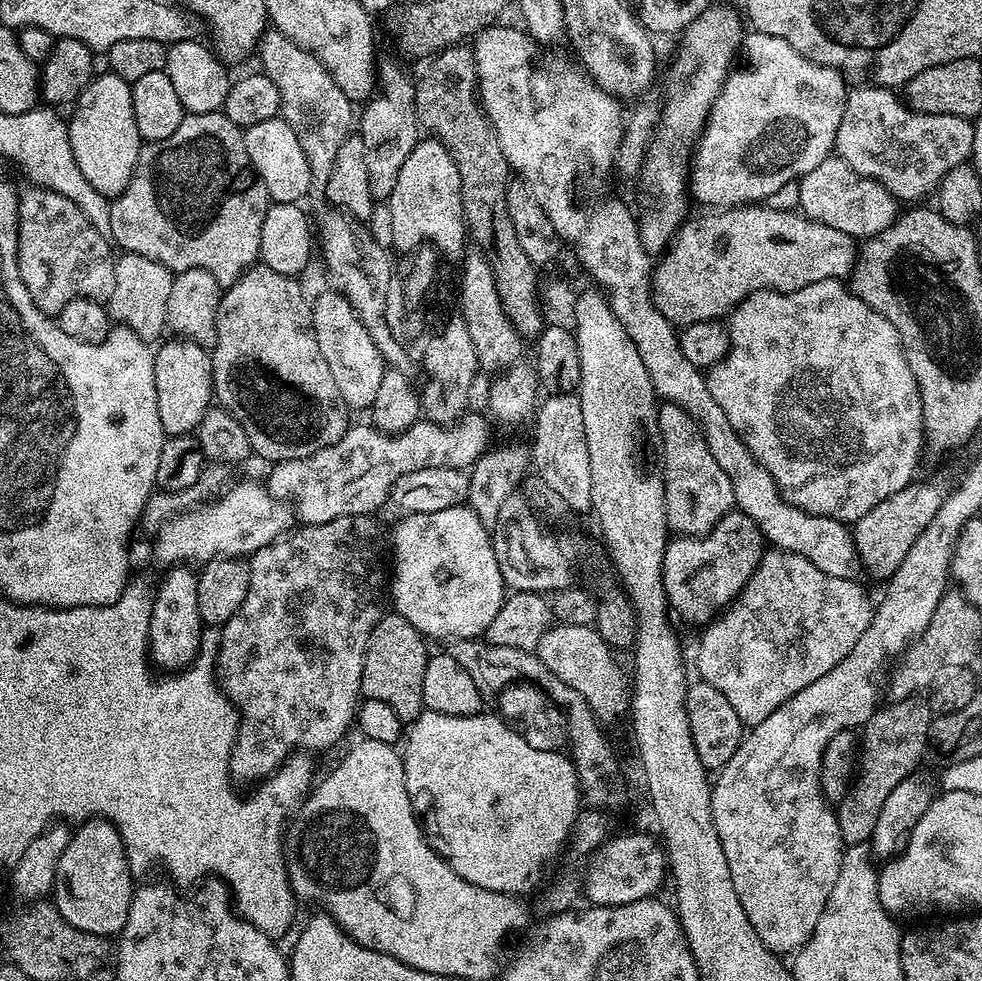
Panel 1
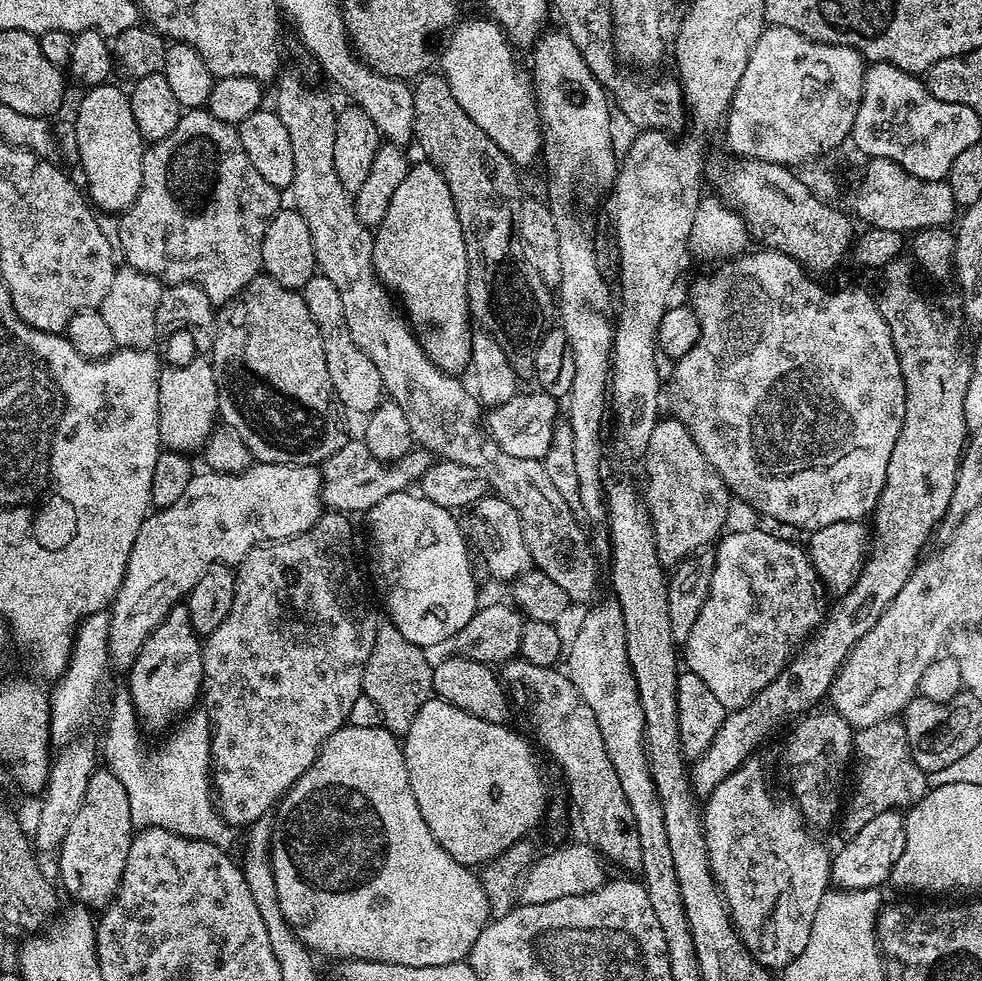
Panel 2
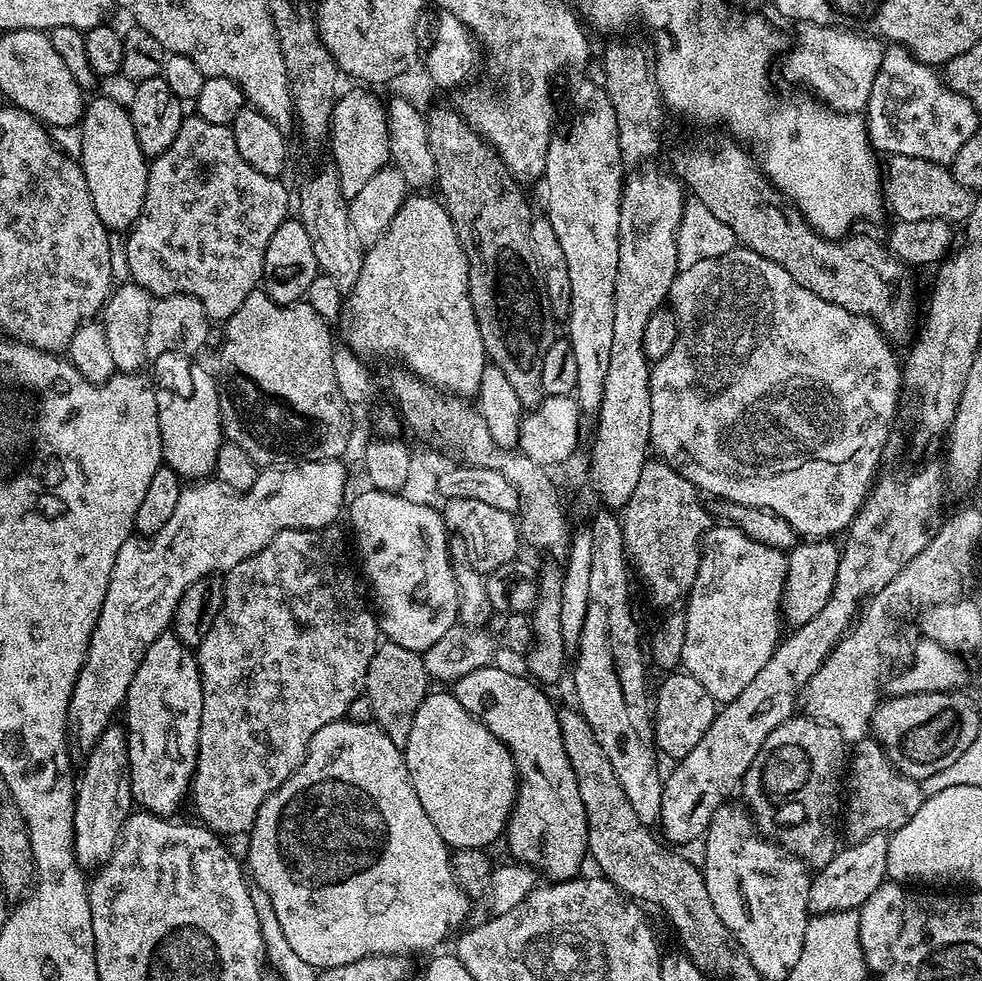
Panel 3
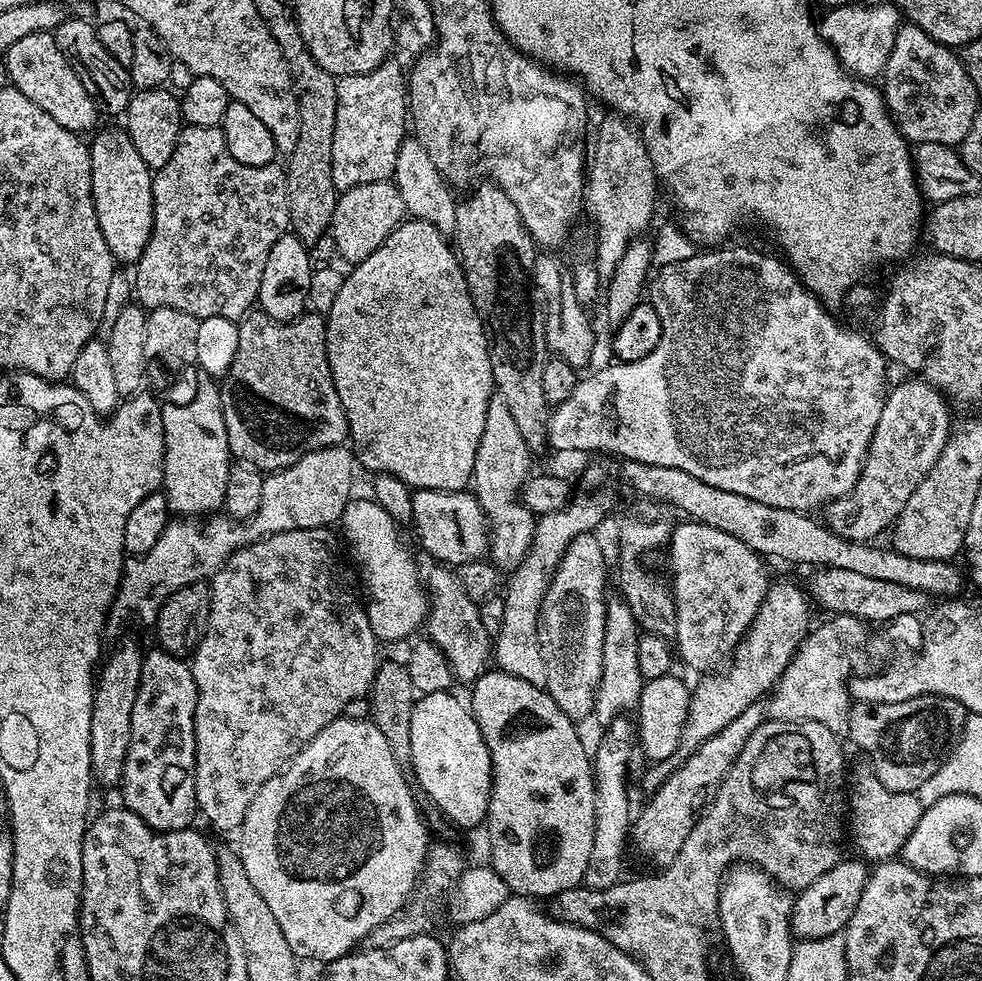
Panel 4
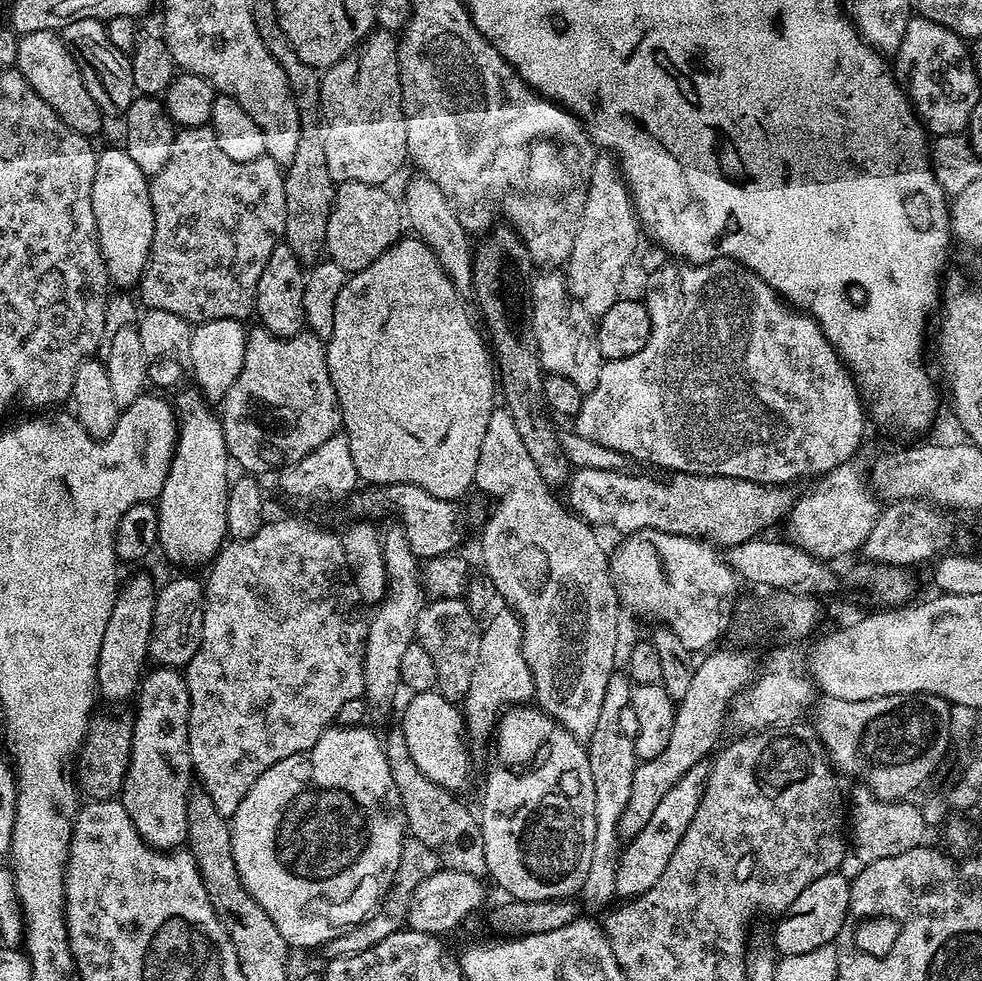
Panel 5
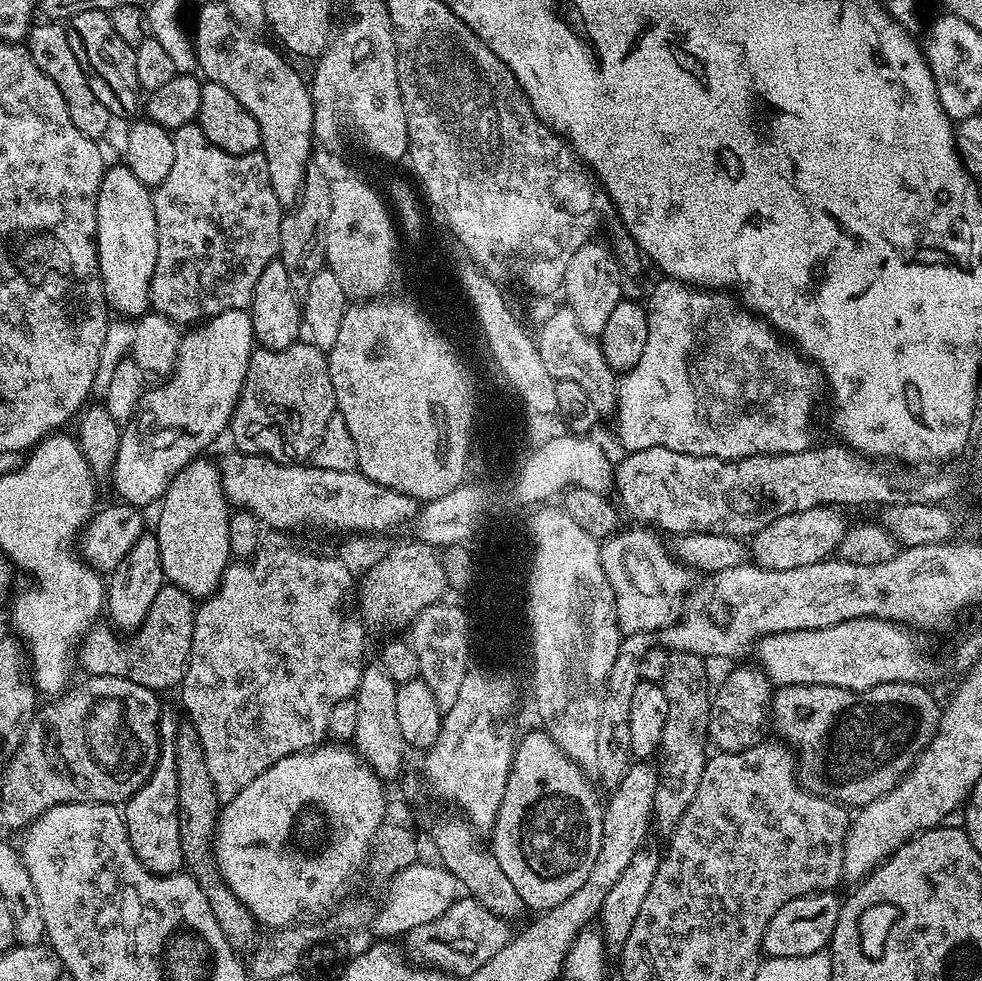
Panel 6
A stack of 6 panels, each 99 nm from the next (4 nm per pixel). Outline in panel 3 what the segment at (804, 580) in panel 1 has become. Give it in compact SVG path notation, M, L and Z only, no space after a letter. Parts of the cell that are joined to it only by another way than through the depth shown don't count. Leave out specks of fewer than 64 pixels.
M713 526L704 534L700 554L700 568L692 587L686 593L683 605L686 640L682 642L681 665L721 705L729 704L770 662L777 644L782 639L782 601L784 599L784 583L788 577L788 557L774 546L766 546L754 538L750 538L735 526Z

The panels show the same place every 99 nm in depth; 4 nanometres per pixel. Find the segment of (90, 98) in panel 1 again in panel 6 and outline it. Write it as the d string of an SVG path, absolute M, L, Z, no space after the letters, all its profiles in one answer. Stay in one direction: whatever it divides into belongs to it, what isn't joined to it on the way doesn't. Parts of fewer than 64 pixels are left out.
M123 162L104 169L96 203L96 253L109 309L124 318L143 316L150 308L150 278L158 258L158 222L154 218L152 192L134 178Z

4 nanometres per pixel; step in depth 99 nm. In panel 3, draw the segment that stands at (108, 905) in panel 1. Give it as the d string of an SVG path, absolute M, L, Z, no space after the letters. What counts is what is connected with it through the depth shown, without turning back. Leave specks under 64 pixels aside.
M116 722L109 726L94 742L94 746L87 749L88 761L84 764L84 773L78 776L75 785L76 805L74 806L74 838L76 839L76 860L81 868L95 870L108 859L108 855L116 849L116 842L120 838L120 832L124 828L129 816L134 811L132 799L132 787L128 777L128 734L123 727Z

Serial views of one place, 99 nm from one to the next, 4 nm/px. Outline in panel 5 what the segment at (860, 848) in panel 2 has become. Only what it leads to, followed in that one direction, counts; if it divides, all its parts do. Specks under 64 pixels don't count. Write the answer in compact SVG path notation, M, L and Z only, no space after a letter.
M839 871L818 878L779 917L776 924L776 944L774 948L781 957L806 954L822 946L833 943L839 936L842 926L849 920L848 907L852 901L852 885L849 877L840 876Z

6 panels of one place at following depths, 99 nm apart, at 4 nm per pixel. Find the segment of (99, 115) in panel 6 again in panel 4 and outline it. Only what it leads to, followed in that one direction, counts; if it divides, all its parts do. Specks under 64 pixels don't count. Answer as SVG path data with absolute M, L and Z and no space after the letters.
M52 32L29 34L27 38L14 42L14 46L3 53L2 62L8 71L11 87L22 90L22 94L26 94L34 106L42 106L42 110L46 110L46 114L50 114L58 126L77 134L91 133L97 127L98 109L94 98L86 94L86 86L82 86L78 74L74 74L62 50L58 50L58 42Z

